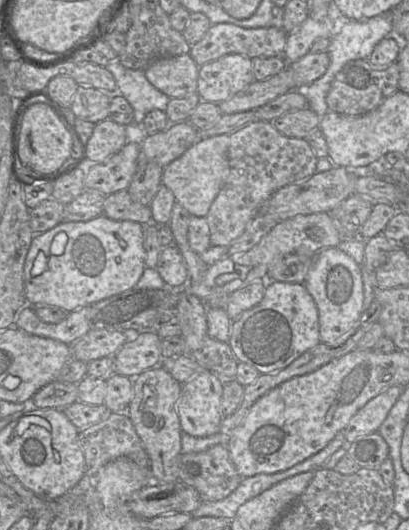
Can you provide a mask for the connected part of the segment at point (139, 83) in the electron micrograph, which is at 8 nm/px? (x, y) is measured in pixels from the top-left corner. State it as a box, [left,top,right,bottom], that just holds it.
[105,60,170,123]

